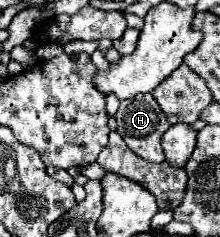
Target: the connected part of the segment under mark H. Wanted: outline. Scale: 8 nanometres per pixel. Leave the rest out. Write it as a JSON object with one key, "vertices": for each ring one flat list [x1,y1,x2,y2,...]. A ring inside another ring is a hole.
{"vertices":[[151,92,139,94,131,100,123,100,115,114,117,132,123,136,127,146,149,162,163,162,161,136,171,126,163,116,155,96]]}

